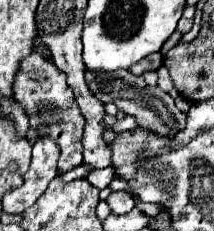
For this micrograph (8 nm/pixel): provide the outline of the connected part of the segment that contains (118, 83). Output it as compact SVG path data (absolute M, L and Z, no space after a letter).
M87 71L85 79L87 79L91 93L99 101L115 103L119 107L119 111L123 111L125 115L133 115L137 119L137 125L141 125L143 129L149 129L151 133L157 133L157 135L163 135L163 137L173 137L177 131L181 131L185 127L185 113L181 113L175 107L171 95L161 91L159 87L145 85L143 77L135 77L129 71L117 71L117 73Z

